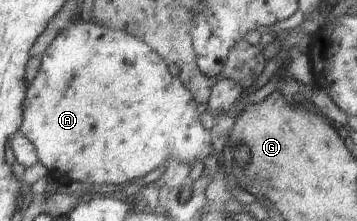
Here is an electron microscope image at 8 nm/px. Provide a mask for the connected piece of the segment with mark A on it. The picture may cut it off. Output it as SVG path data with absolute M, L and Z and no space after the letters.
M79 20L68 31L59 33L52 45L44 52L39 72L28 87L24 105L24 121L20 131L35 145L40 161L50 170L52 176L67 176L73 182L76 180L87 184L121 183L122 186L132 191L145 174L159 168L161 164L165 165L168 158L175 157L192 166L195 160L201 158L203 161L209 154L214 153L211 134L201 123L197 103L196 98L182 83L182 80L171 76L169 65L161 58L161 55L143 39L121 29L111 29L96 25L94 22L85 23Z

